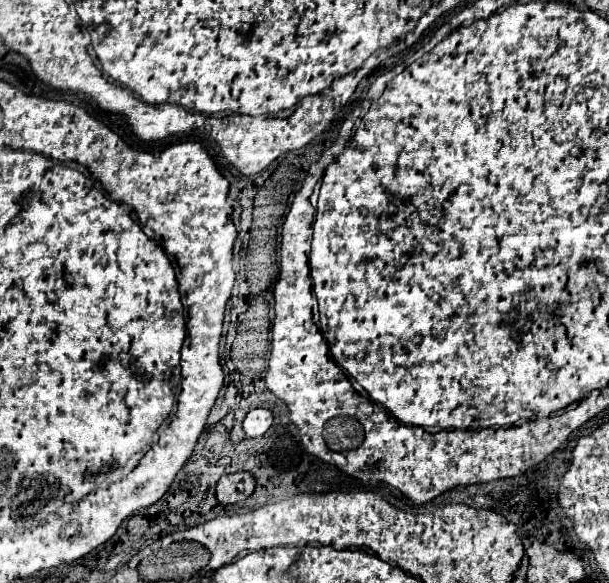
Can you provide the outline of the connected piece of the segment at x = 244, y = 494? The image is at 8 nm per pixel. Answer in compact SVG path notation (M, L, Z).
M231 473L223 475L217 483L217 501L219 503L237 503L247 499L255 489L255 479L251 473Z

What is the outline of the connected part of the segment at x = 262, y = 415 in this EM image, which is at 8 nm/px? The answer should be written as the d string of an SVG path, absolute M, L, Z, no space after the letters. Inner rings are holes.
M251 409L243 419L243 431L247 437L259 437L263 435L273 423L273 413L269 409Z

